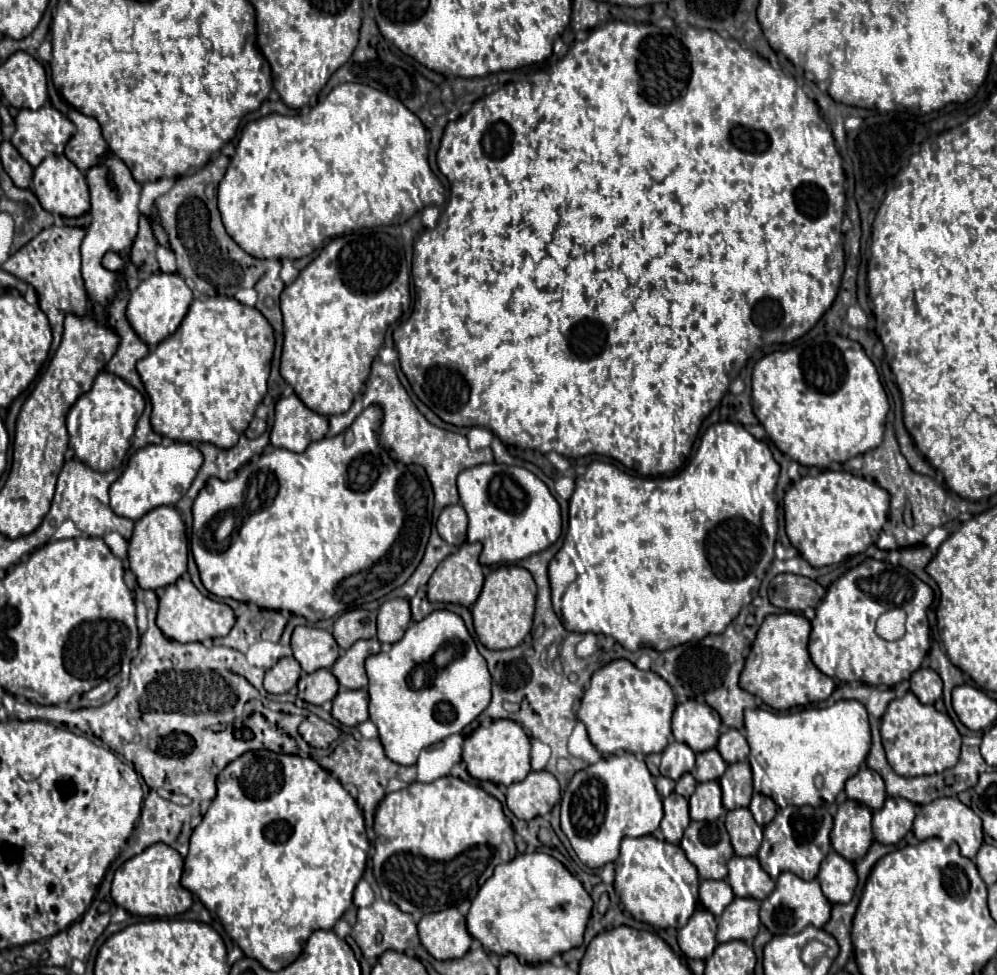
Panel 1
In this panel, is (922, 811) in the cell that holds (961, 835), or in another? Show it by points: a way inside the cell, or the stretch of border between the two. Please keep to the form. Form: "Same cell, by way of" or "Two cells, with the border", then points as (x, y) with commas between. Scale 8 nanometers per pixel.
Same cell, by way of (958, 830), (946, 807)

